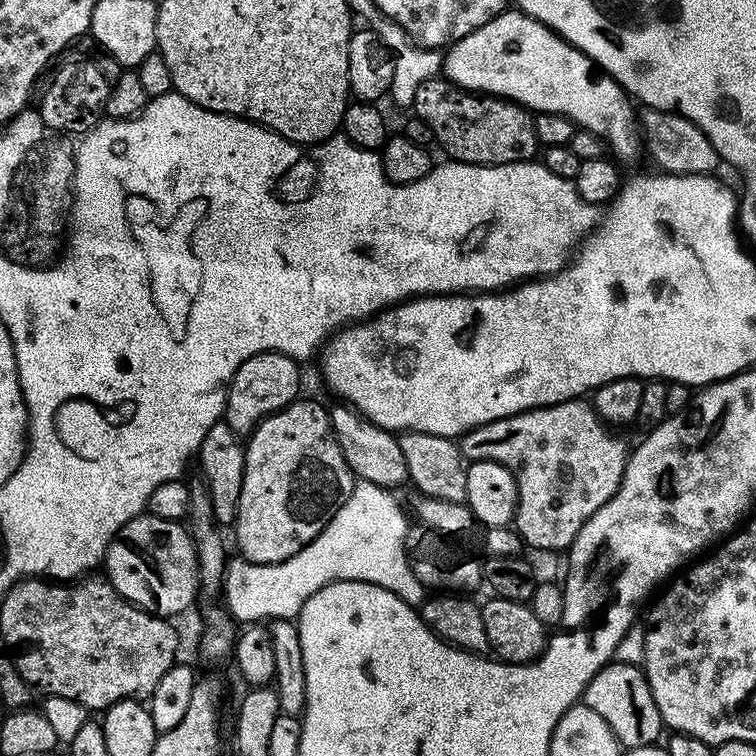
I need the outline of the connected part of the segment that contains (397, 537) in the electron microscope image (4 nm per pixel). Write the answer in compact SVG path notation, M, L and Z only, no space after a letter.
M374 482L353 483L352 493L338 514L334 514L322 534L298 550L298 554L281 564L229 559L222 589L222 604L228 615L244 626L292 620L299 617L302 606L311 596L336 580L365 580L398 594L398 598L406 603L425 600L426 587L416 576L413 561L408 556L408 520L392 496L395 495L389 489L374 486Z

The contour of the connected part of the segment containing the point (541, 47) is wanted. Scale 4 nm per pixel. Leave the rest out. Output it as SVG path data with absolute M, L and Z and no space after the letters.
M505 10L498 14L498 18L486 22L486 26L455 41L447 52L442 60L442 72L458 87L466 88L469 92L503 96L515 104L523 104L533 113L562 114L570 118L577 128L585 128L598 134L617 161L632 160L636 155L641 155L642 129L638 123L637 109L632 109L634 104L628 93L618 81L601 72L585 52L578 50L557 32L551 32L542 22L530 18L525 12Z

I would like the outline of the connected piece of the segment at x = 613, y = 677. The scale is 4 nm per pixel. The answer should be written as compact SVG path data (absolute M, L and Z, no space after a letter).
M607 663L598 674L594 674L586 686L582 703L606 722L614 738L625 749L656 744L662 733L662 721L654 694L648 685L648 677L635 663L616 663Z

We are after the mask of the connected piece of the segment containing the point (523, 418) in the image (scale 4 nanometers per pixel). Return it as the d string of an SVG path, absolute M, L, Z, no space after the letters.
M581 398L486 422L465 432L458 443L465 460L489 460L510 470L518 490L514 528L520 533L521 541L540 552L563 553L576 541L578 530L582 530L584 523L616 493L622 482L629 453L626 448L624 452L623 442L612 432L615 431L601 420L591 403Z

